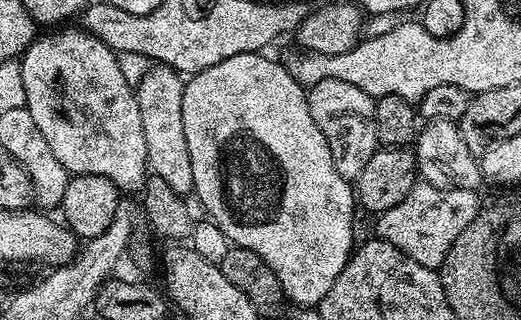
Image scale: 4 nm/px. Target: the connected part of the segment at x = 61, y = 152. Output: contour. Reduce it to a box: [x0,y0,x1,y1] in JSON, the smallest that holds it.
[19,28,150,192]

